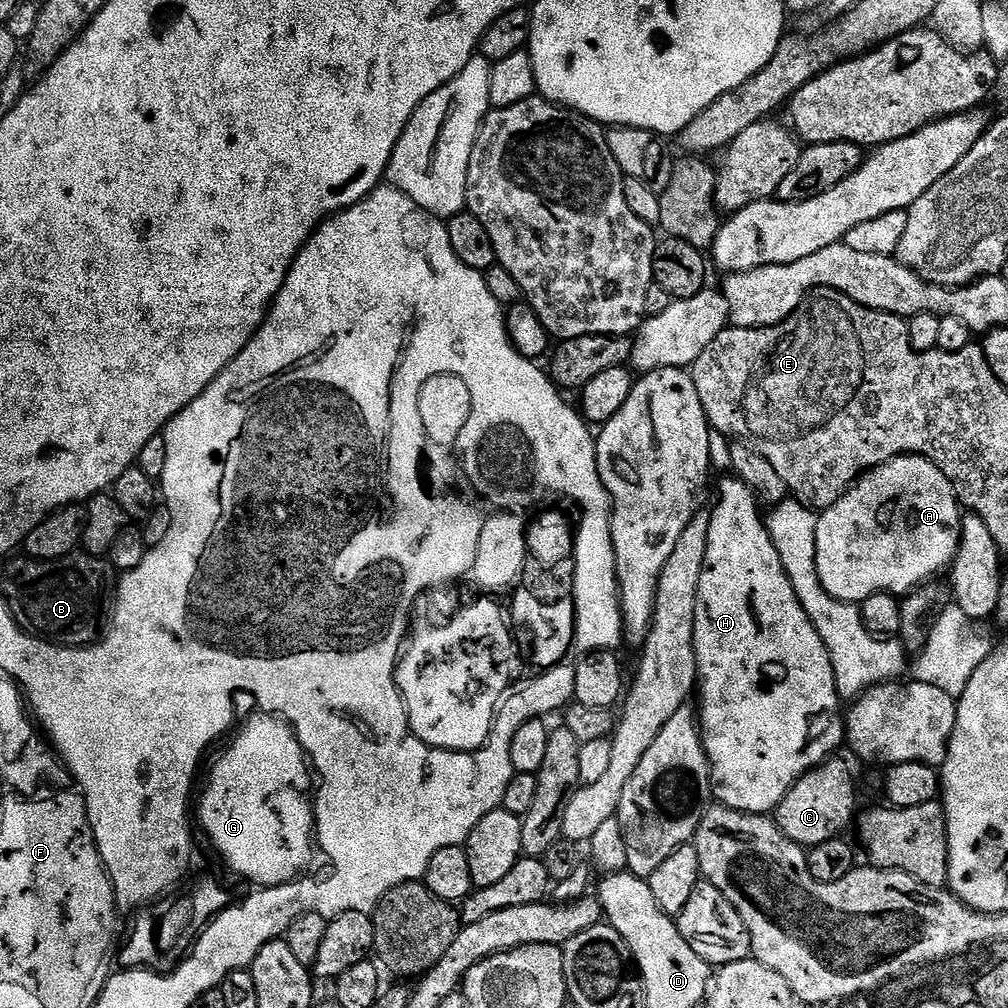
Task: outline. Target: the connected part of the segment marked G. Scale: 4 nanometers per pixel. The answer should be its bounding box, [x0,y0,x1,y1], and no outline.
[198,714,316,887]

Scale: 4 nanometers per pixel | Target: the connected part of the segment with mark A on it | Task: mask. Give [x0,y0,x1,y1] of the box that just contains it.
[816,456,962,605]

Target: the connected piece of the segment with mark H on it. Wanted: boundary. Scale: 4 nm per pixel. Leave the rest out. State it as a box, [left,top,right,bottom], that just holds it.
[694,478,846,814]

